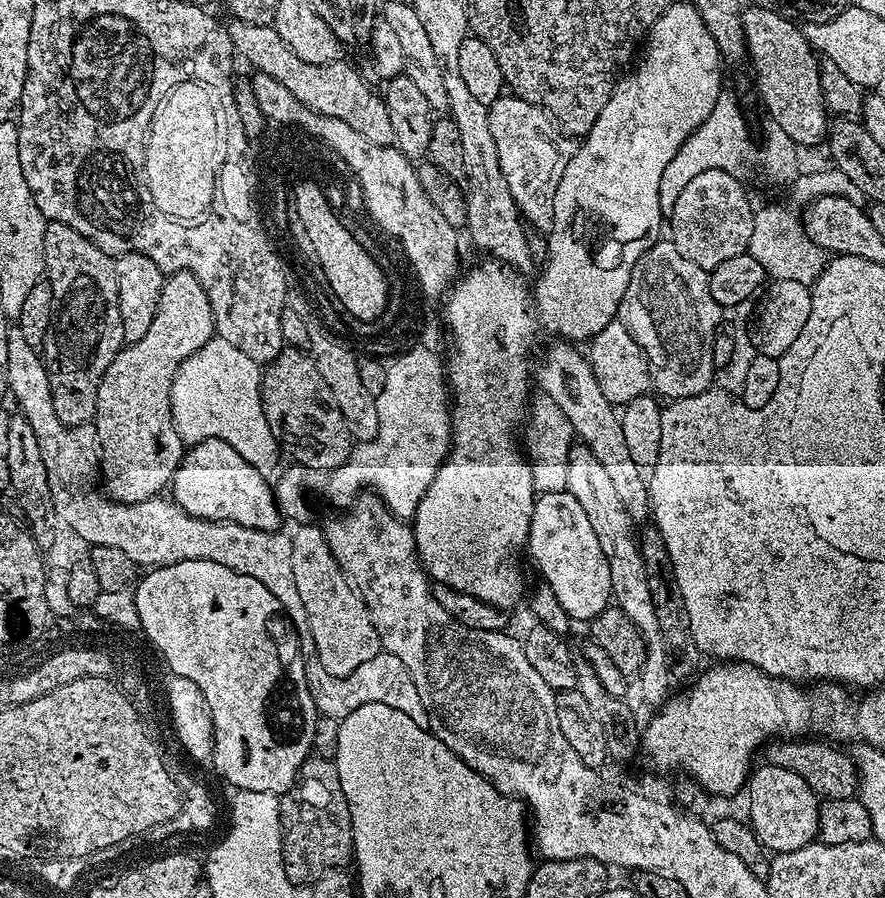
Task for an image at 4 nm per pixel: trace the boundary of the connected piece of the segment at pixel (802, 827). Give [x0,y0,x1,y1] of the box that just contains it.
[746,762,820,853]

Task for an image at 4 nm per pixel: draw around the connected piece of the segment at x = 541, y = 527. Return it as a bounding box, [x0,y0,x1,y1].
[527,489,613,622]

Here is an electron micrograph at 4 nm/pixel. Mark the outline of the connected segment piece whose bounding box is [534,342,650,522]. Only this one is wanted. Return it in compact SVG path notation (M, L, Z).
M552 342L540 369L535 369L534 380L538 383L539 391L550 394L558 405L558 410L570 418L570 426L573 433L578 437L579 443L588 448L598 462L610 474L610 482L614 482L614 491L617 492L622 506L626 509L633 521L640 522L640 519L647 517L650 512L648 502L648 490L646 480L642 474L641 467L629 458L626 444L623 442L622 426L617 409L608 403L605 392L596 384L596 379L589 366L585 353L580 352L575 343Z

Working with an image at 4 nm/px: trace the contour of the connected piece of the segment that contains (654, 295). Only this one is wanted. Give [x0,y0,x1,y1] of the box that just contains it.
[618,238,722,402]

